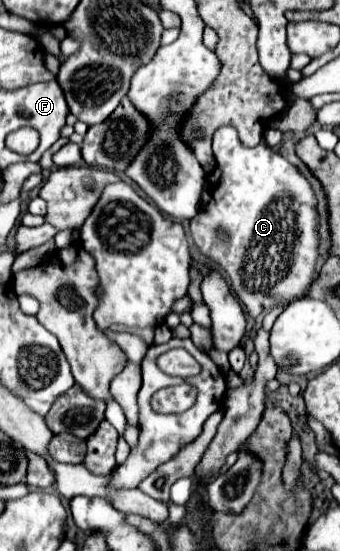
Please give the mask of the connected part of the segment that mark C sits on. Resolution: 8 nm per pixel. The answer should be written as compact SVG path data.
M223 125L215 131L212 150L217 161L217 169L213 173L215 183L207 185L199 213L189 221L189 231L197 251L229 275L231 289L251 317L261 315L277 303L289 303L307 295L311 283L315 281L315 271L321 257L317 197L311 183L297 167L267 145L257 145L253 149L243 147L237 129L231 125Z

